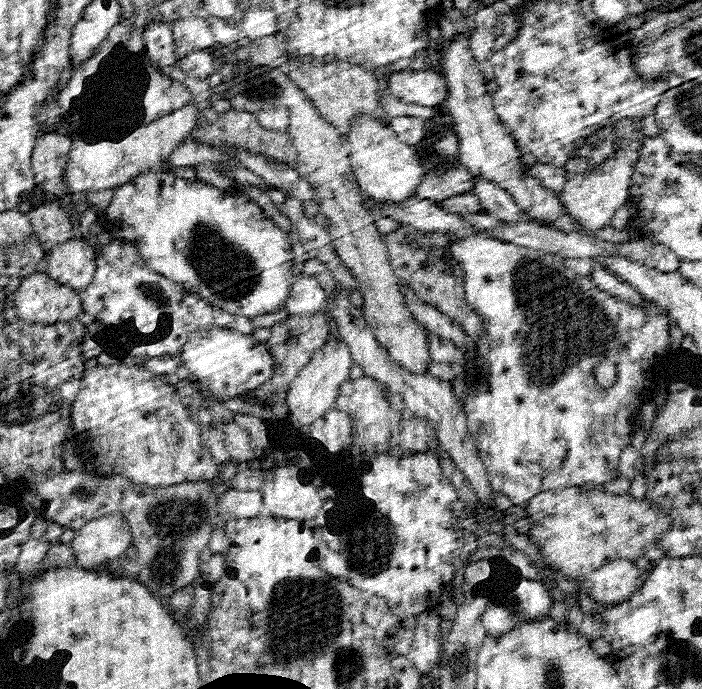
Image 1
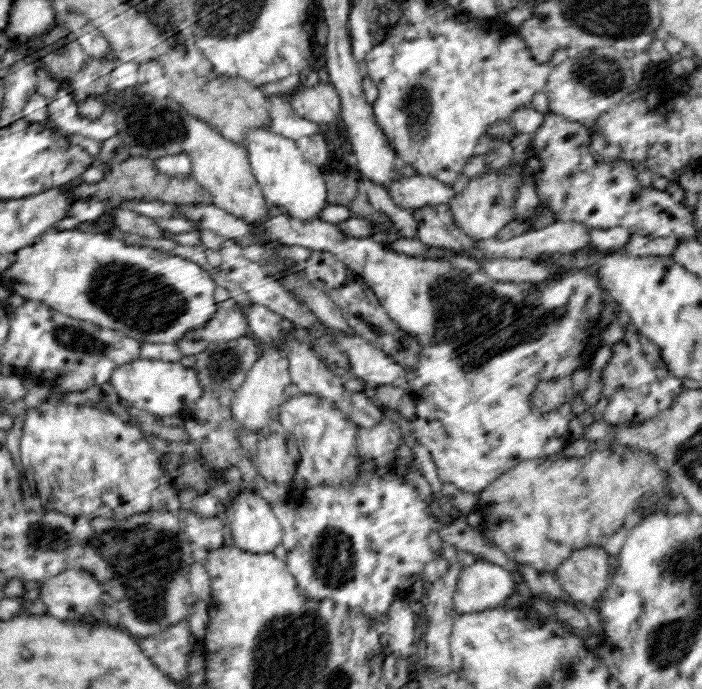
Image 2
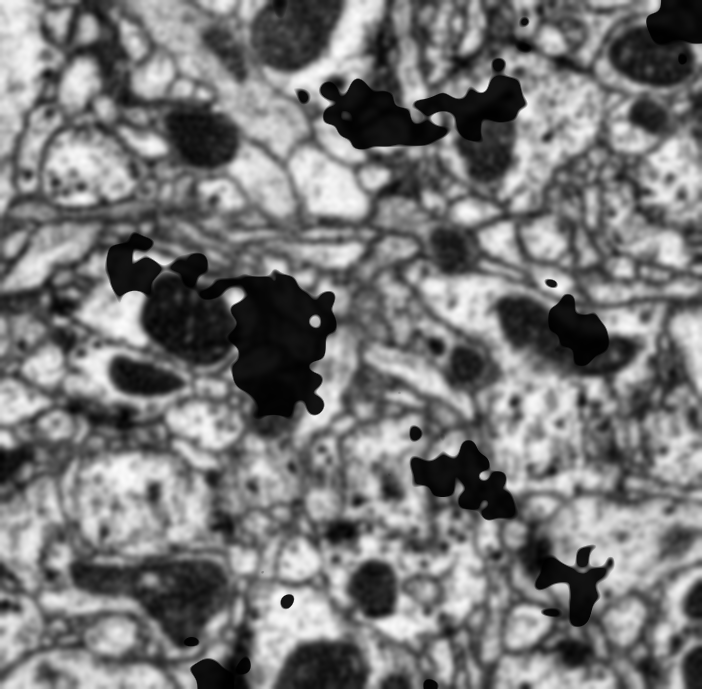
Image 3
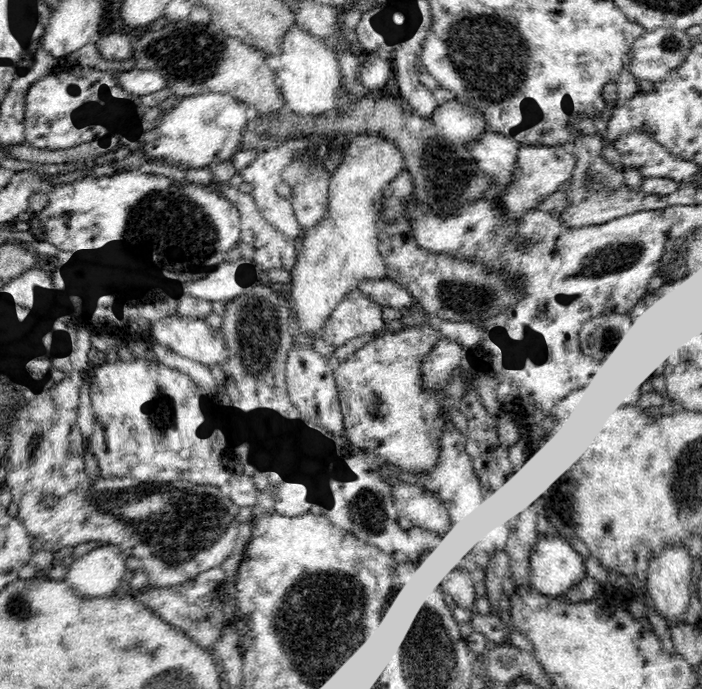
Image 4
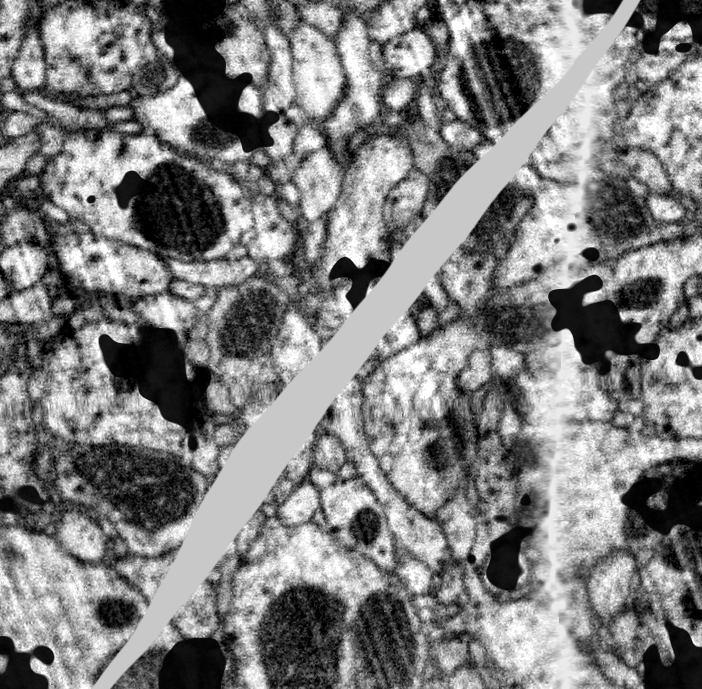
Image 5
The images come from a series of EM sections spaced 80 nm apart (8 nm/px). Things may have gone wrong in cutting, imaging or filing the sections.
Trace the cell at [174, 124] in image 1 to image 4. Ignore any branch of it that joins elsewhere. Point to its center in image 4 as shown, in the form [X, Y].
[10, 204]

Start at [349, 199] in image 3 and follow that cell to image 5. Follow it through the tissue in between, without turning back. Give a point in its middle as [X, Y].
[319, 77]

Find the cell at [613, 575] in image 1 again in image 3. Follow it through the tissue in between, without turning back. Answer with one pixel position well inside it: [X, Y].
[624, 620]

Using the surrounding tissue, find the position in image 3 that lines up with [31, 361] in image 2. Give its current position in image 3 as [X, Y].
[90, 399]

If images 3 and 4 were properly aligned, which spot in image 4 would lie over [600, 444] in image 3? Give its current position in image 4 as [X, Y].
[594, 345]

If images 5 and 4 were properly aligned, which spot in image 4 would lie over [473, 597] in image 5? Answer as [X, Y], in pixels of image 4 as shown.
[520, 597]

